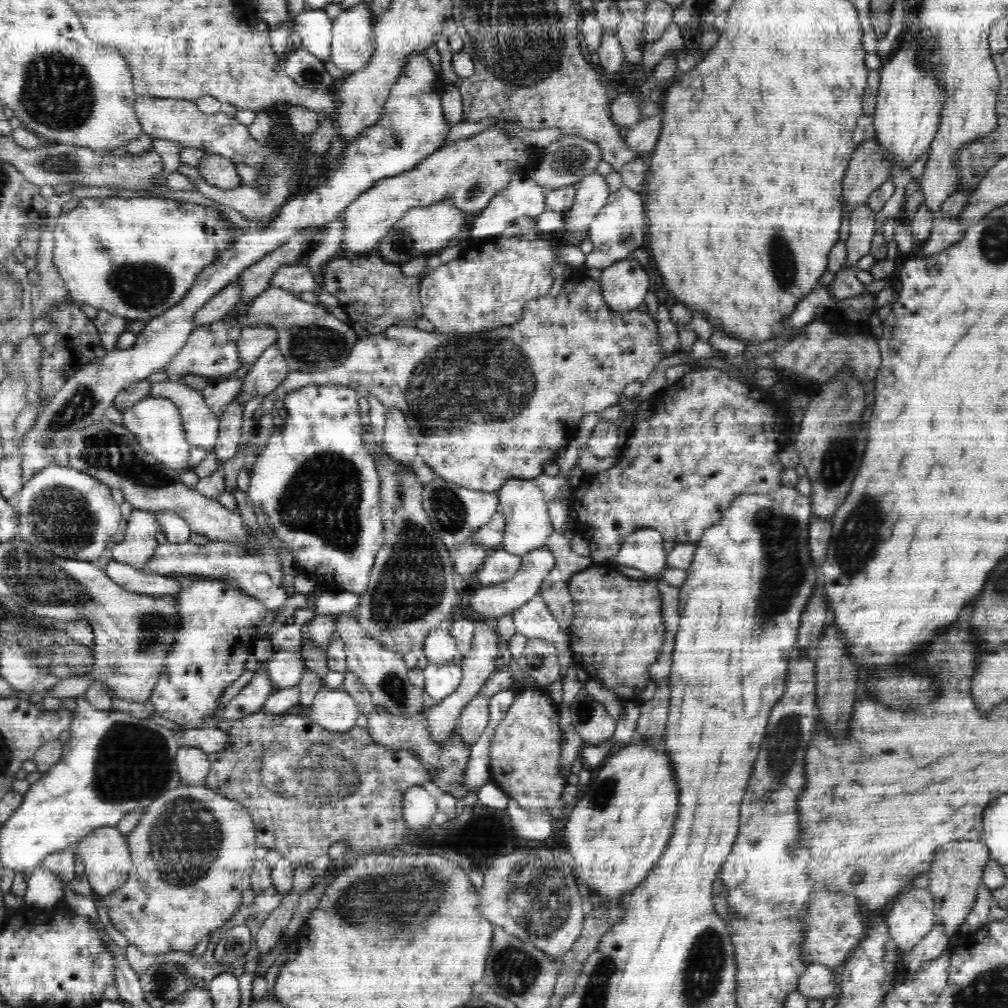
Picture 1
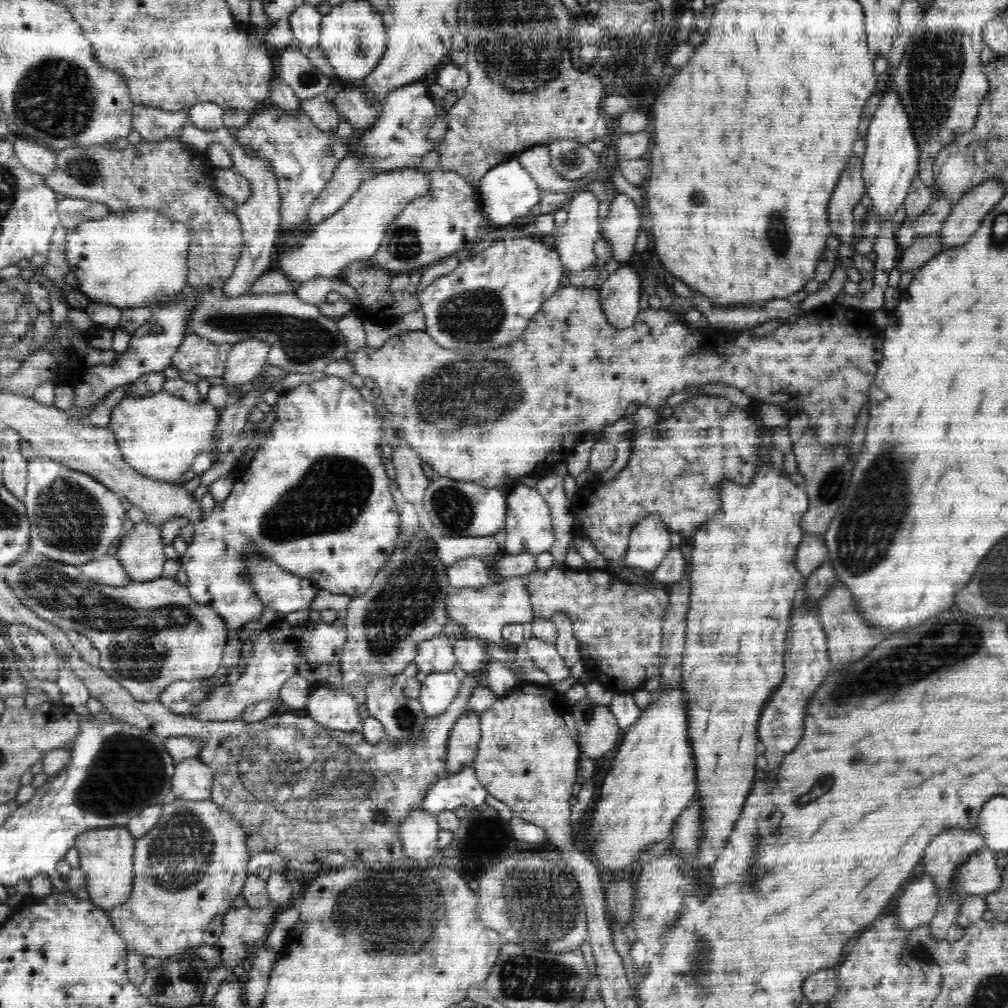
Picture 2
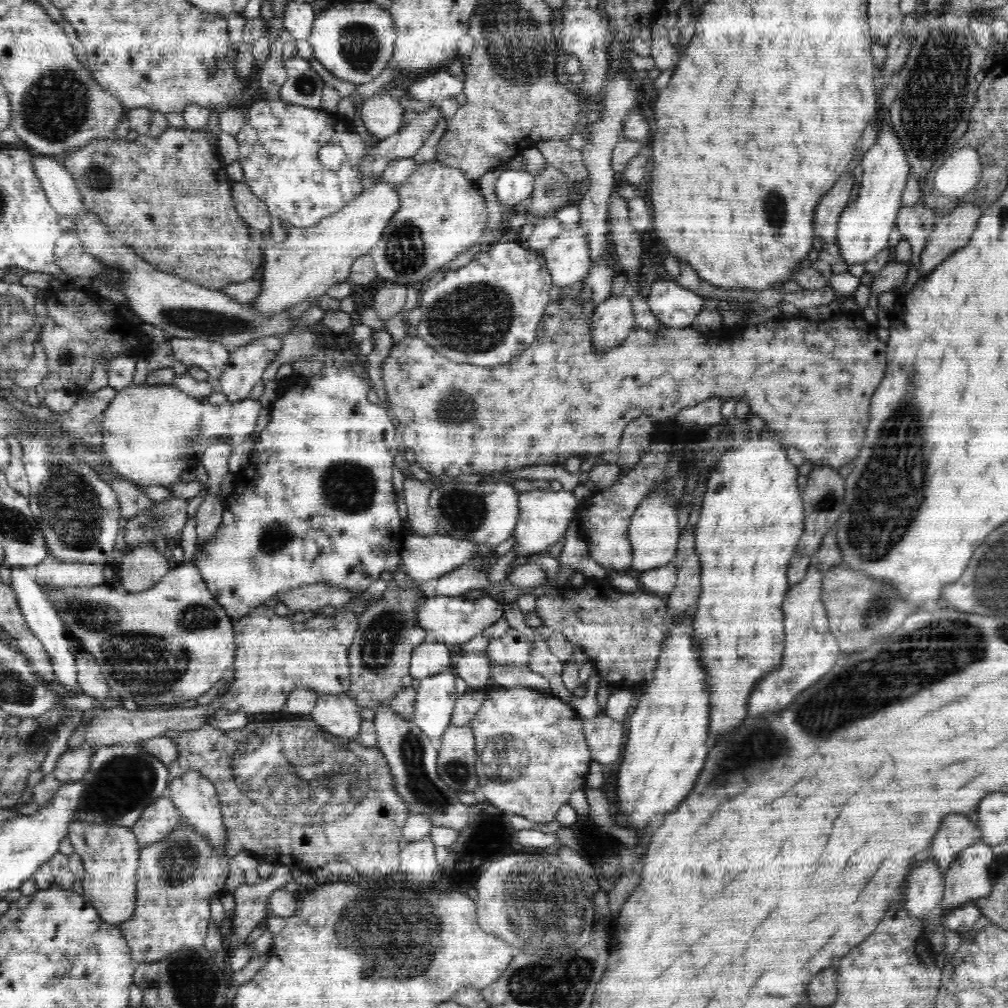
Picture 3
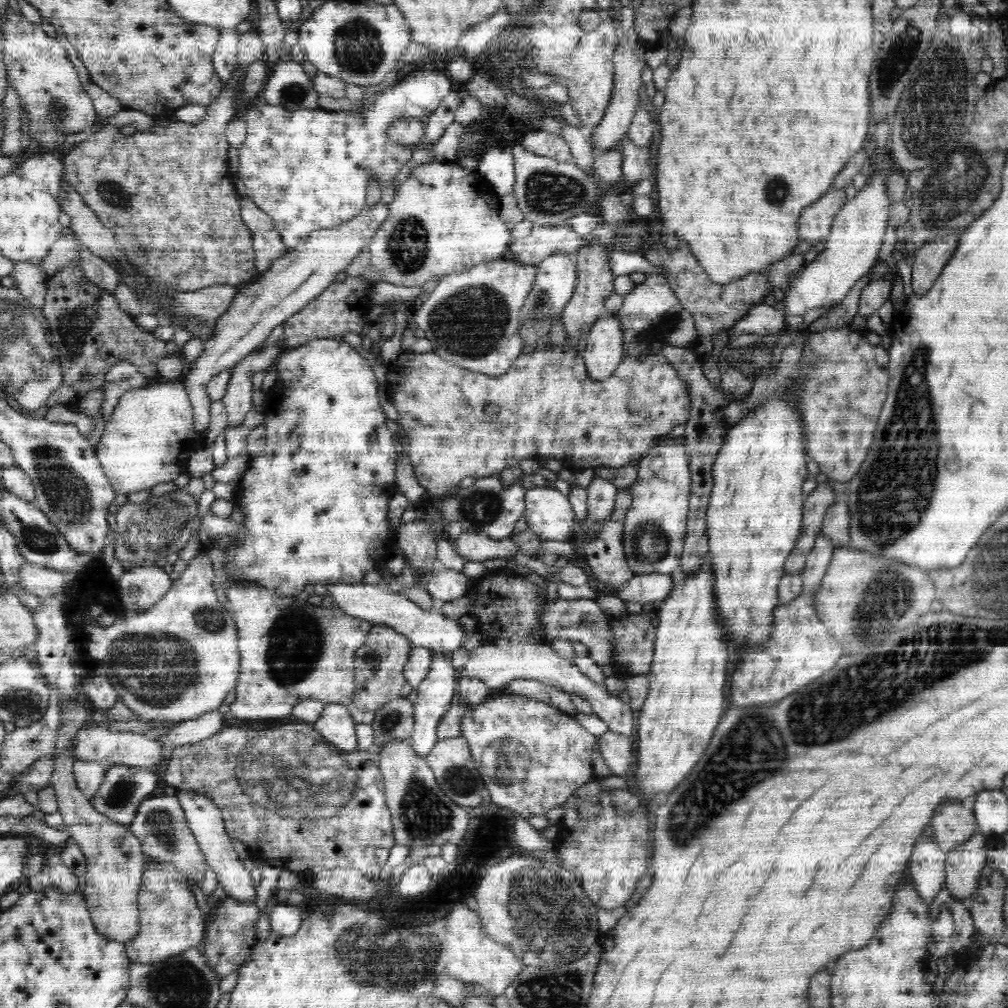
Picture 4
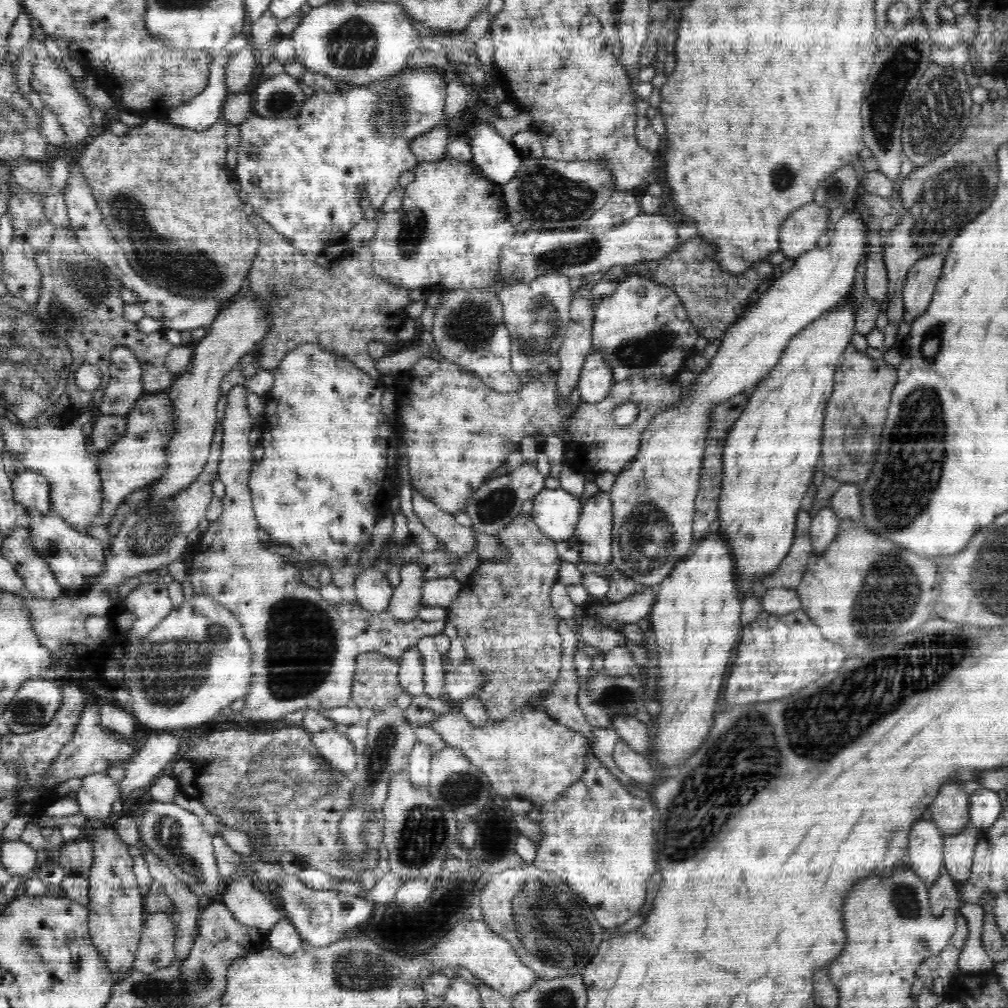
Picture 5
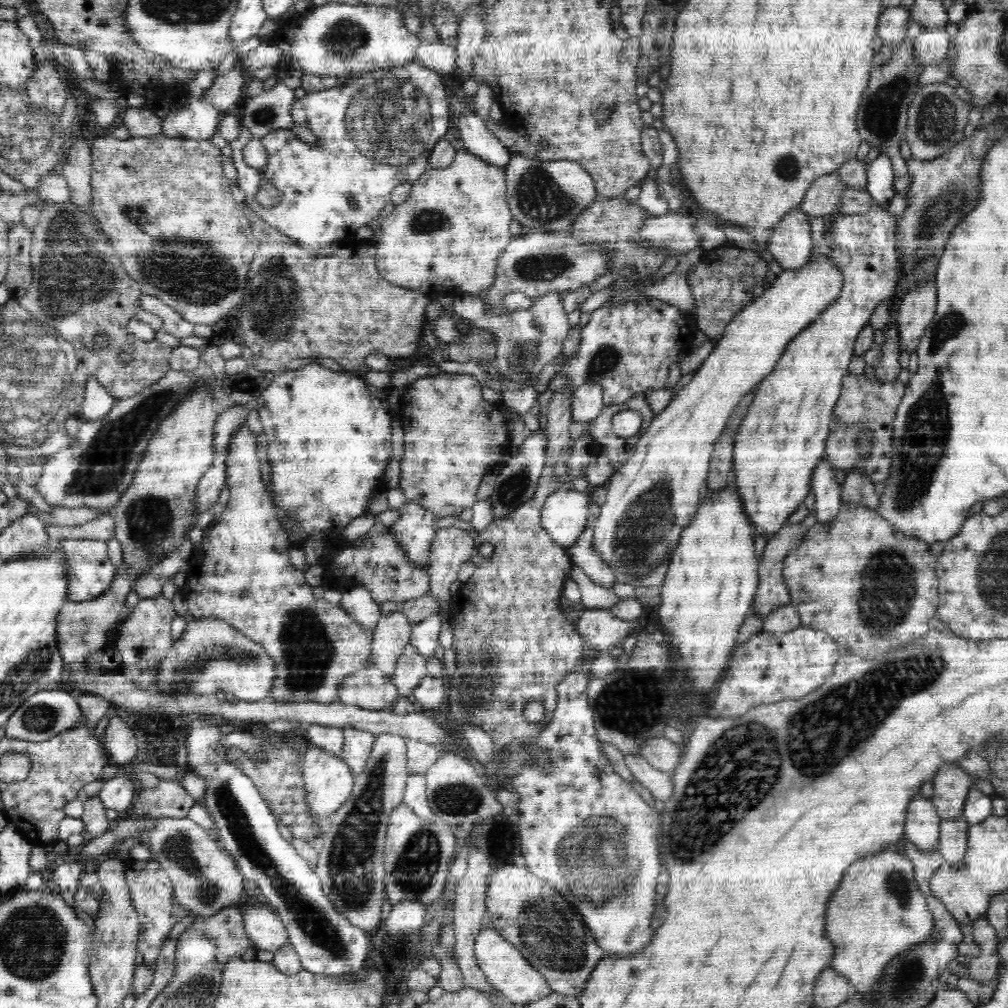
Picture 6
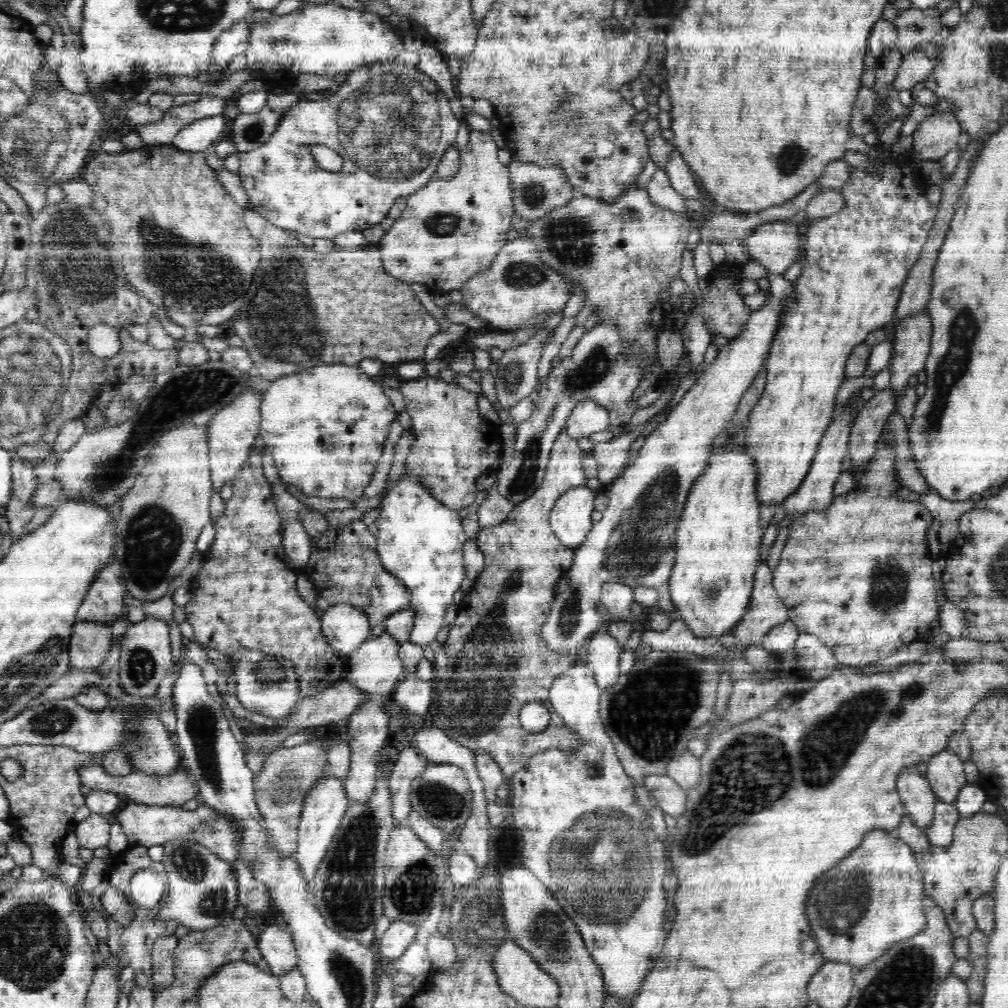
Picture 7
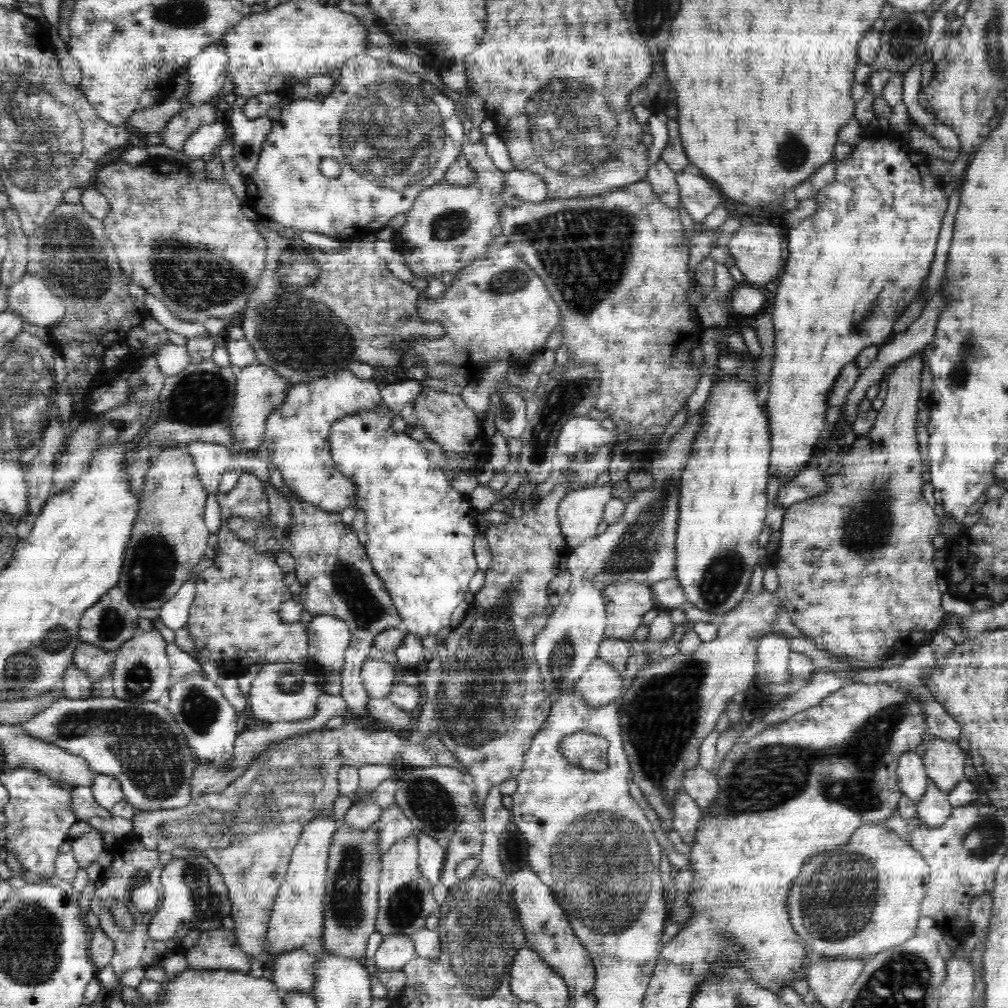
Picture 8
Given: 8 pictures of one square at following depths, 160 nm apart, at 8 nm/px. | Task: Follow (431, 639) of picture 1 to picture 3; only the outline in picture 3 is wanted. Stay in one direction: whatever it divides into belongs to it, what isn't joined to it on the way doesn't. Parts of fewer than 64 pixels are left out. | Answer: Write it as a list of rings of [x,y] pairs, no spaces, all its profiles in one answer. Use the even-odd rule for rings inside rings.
[[[429,640],[412,651],[409,675],[412,679],[424,679],[453,669],[454,661],[446,644]]]

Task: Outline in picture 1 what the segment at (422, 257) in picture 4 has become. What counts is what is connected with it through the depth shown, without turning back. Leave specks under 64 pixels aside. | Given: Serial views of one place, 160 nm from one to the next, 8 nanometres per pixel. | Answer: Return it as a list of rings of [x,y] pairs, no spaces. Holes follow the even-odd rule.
[[[434,203],[430,207],[414,207],[405,212],[405,215],[391,226],[386,235],[379,240],[375,253],[387,262],[406,264],[412,258],[418,256],[430,256],[447,248],[456,245],[461,238],[468,236],[471,227],[471,215],[458,210],[454,203]]]

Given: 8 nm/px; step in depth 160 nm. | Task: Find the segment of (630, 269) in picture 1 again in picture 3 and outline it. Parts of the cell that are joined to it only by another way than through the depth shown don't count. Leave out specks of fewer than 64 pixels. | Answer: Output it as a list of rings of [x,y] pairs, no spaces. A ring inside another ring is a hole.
[[[620,283],[612,295],[598,304],[593,314],[592,341],[597,352],[606,352],[626,340],[636,328],[632,302],[622,295]]]

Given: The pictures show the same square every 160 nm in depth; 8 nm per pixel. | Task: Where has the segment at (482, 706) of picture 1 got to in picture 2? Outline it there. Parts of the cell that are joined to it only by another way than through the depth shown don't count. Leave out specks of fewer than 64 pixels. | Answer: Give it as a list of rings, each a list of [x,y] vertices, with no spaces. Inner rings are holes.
[[[468,712],[454,723],[447,742],[446,770],[449,774],[458,774],[472,766],[480,737],[478,713]]]

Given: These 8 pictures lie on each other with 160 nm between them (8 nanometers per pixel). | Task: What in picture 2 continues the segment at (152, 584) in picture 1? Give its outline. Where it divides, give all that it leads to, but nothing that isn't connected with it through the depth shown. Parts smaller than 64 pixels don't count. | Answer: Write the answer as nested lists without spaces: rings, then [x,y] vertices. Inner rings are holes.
[[[104,556],[99,560],[82,564],[82,577],[109,586],[126,586],[131,580],[116,556]]]

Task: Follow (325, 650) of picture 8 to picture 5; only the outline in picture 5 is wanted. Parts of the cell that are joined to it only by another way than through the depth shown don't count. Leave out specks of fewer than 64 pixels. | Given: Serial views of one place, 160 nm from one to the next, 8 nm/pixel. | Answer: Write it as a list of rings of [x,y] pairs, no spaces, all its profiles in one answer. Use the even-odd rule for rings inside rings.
[[[383,563],[371,570],[362,571],[360,576],[355,578],[352,587],[356,597],[354,604],[373,614],[387,609],[394,592],[386,579],[387,571],[380,571],[380,568],[383,568]]]

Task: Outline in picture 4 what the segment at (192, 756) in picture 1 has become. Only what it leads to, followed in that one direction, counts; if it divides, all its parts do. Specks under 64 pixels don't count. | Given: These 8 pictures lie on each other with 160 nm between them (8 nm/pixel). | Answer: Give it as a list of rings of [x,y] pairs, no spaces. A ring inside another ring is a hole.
[[[175,790],[181,808],[184,810],[188,826],[194,833],[200,851],[206,857],[208,868],[214,870],[217,874],[222,890],[231,896],[234,900],[240,902],[250,902],[256,899],[256,889],[252,885],[250,873],[241,863],[241,859],[232,847],[232,841],[224,828],[224,819],[222,811],[214,805],[214,803],[203,794],[198,794],[193,790]]]

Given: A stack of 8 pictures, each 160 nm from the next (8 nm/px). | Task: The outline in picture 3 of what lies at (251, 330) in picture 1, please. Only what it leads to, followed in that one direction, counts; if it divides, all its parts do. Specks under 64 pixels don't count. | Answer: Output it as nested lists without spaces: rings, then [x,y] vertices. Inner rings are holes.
[[[280,335],[259,338],[229,354],[228,364],[219,376],[218,390],[229,402],[246,400],[252,388],[262,380],[268,366],[284,346]]]

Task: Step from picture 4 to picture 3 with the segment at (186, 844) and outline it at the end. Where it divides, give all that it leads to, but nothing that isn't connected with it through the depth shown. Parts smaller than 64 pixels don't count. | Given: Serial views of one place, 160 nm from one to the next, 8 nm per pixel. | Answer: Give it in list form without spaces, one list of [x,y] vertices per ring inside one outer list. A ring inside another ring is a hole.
[[[166,795],[157,798],[150,807],[144,809],[130,830],[136,835],[141,848],[146,848],[147,845],[170,836],[170,832],[174,832],[174,828],[183,821],[171,797]]]

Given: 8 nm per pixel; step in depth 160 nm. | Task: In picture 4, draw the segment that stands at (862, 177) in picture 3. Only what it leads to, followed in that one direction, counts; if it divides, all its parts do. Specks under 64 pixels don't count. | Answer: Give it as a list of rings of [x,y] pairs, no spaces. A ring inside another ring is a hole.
[[[886,174],[874,176],[864,190],[848,199],[834,217],[831,233],[825,249],[810,263],[805,263],[786,287],[784,299],[785,318],[804,316],[812,308],[840,304],[852,286],[874,266],[882,246],[882,238],[889,225],[888,206],[891,200],[886,196]]]

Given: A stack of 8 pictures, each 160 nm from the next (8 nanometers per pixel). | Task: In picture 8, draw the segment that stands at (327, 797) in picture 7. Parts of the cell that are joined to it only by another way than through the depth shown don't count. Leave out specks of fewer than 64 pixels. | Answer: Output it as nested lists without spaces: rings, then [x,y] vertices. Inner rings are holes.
[[[333,812],[312,818],[302,830],[298,844],[293,848],[291,860],[282,886],[279,888],[267,930],[270,958],[296,950],[311,949],[321,944],[324,936],[324,894],[329,848],[333,841],[335,825]]]

